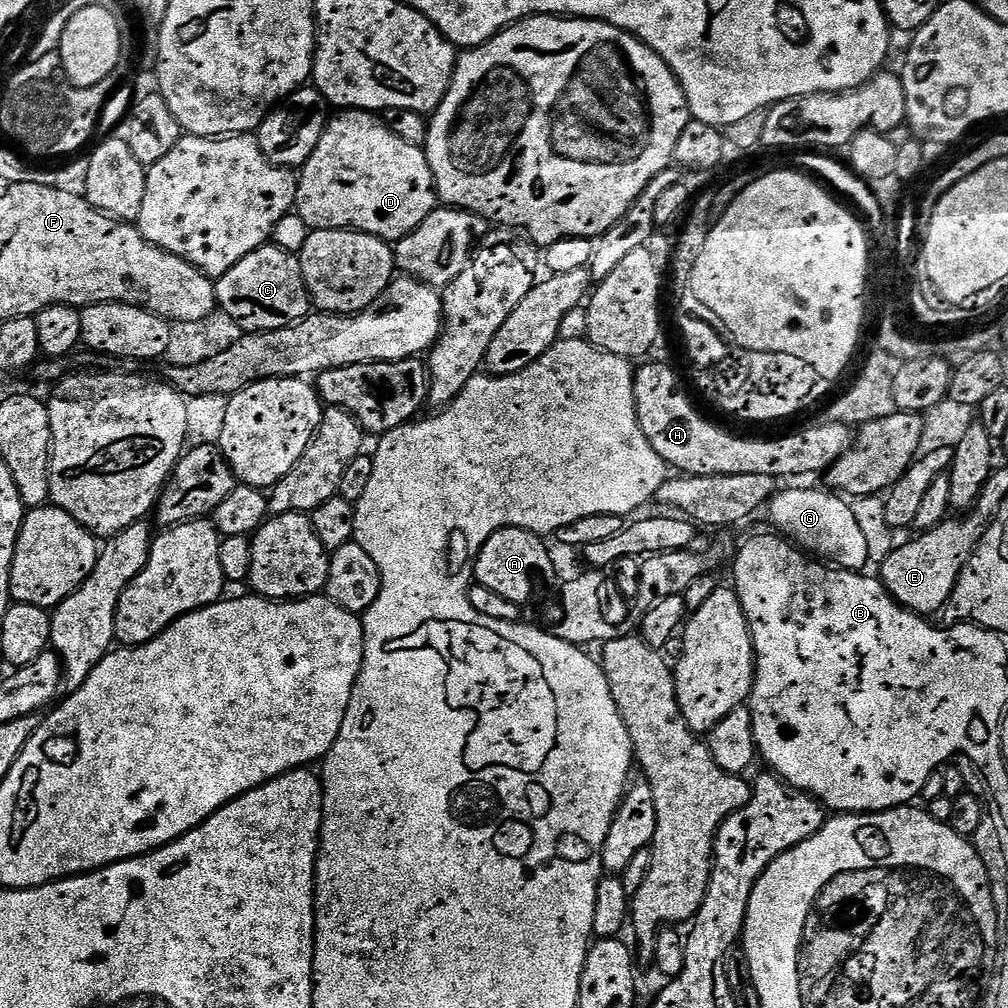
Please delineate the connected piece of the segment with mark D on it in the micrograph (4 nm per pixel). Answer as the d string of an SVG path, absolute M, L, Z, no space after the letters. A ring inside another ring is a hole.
M344 110L337 118L329 119L327 128L324 129L322 138L318 146L310 154L310 158L298 172L298 183L296 185L295 211L302 219L308 223L309 229L318 228L347 228L357 232L368 232L372 236L379 236L381 240L389 242L399 242L406 234L410 234L419 224L425 220L430 213L436 211L438 207L438 197L436 194L436 179L432 173L432 167L428 165L427 151L419 144L406 142L391 127L383 124L381 117L374 112L362 112L359 110Z

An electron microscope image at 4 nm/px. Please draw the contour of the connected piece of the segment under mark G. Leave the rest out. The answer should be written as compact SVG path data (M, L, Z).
M788 488L785 492L784 489L777 491L766 508L766 513L776 527L773 529L813 557L823 558L842 569L867 569L864 567L870 564L868 543L856 517L855 507L843 495L821 488Z

